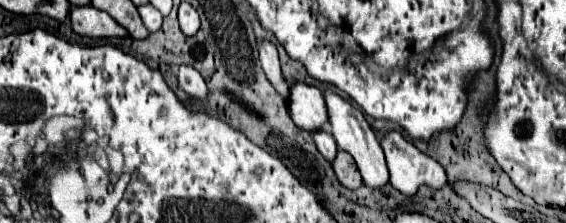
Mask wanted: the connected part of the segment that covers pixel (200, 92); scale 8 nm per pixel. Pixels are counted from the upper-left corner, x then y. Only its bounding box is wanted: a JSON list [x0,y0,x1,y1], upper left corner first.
[178,66,208,100]

